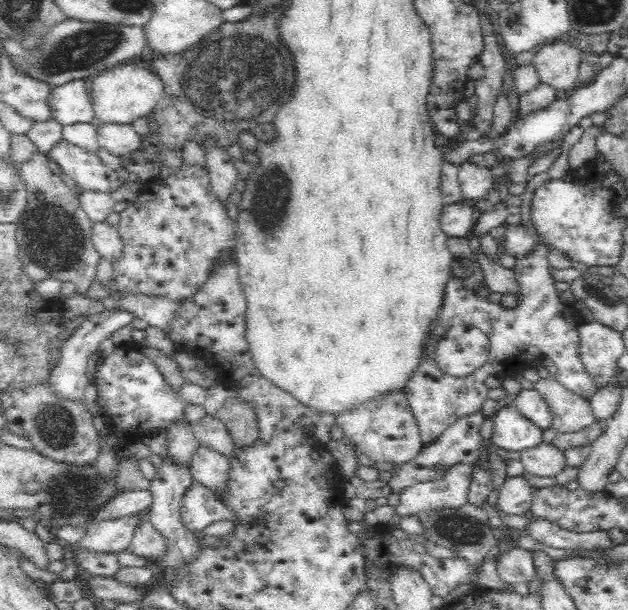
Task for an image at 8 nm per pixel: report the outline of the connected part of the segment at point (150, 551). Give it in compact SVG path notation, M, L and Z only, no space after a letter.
M148 519L136 528L129 549L136 556L142 556L145 560L154 560L156 563L164 560L168 554L164 535L158 532Z

